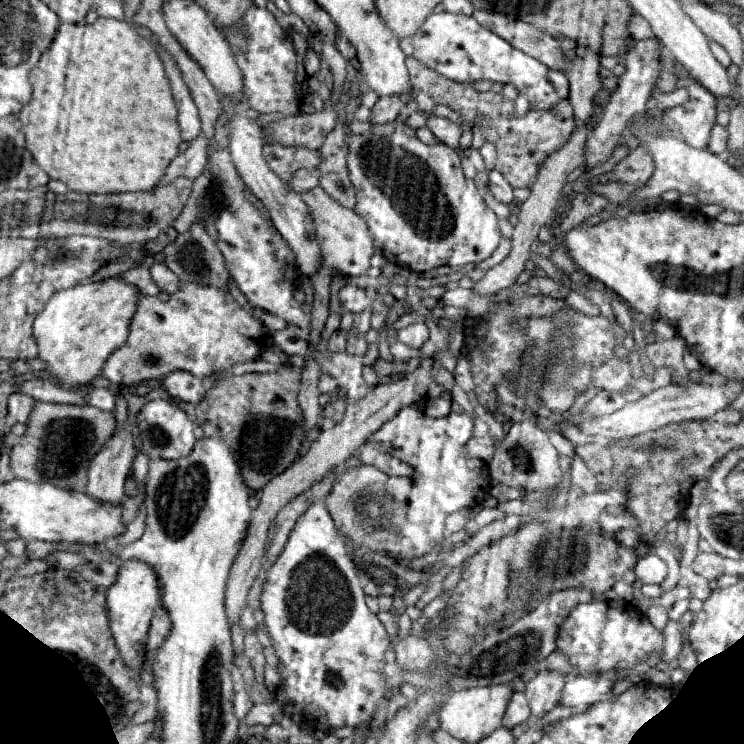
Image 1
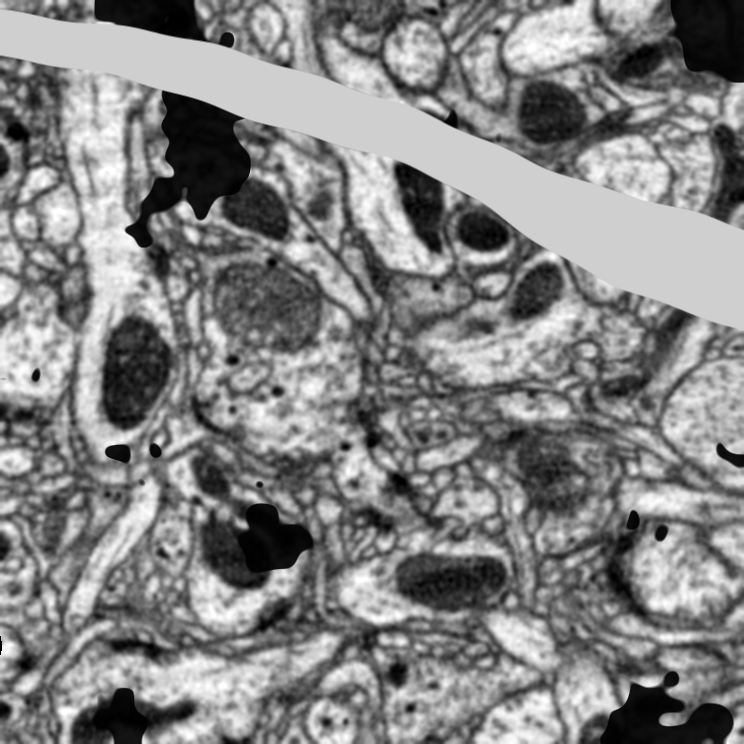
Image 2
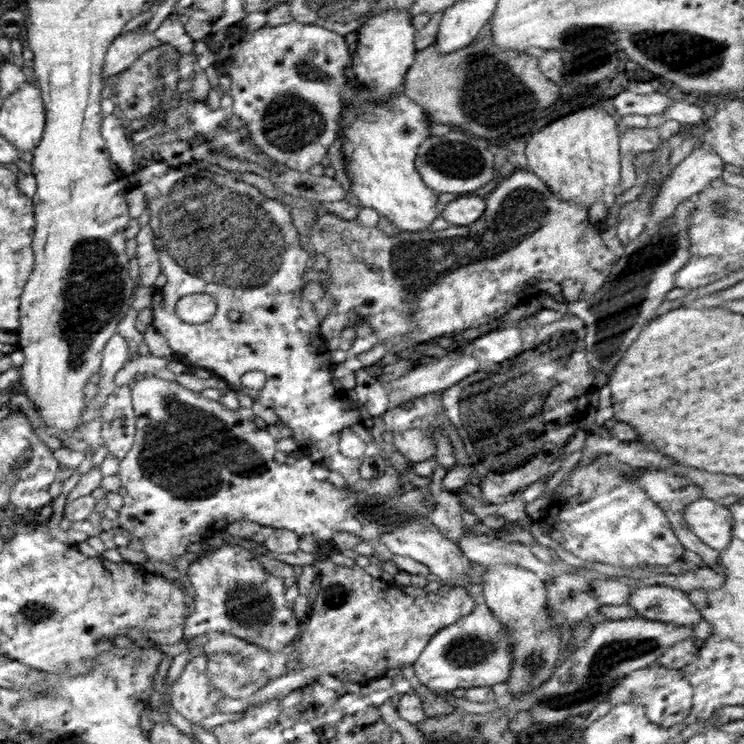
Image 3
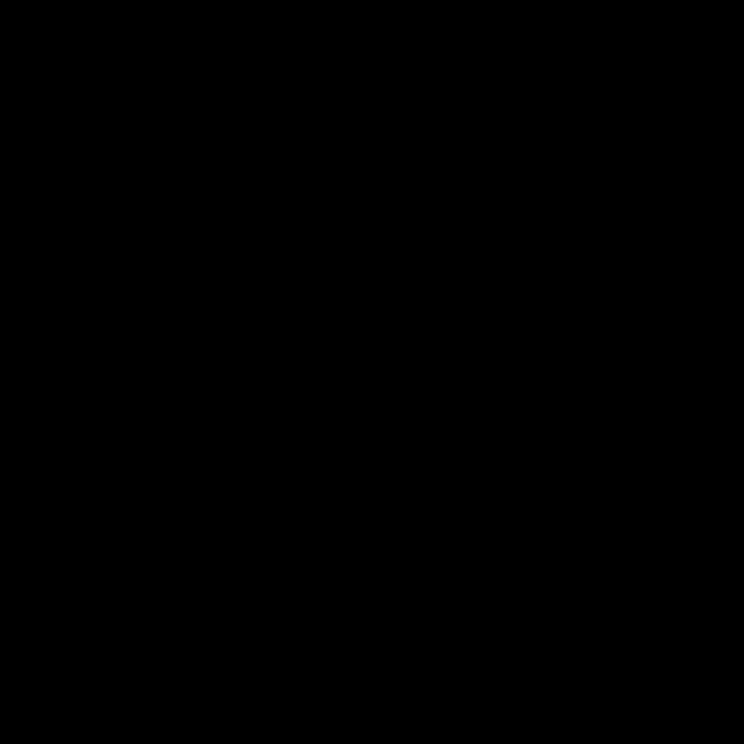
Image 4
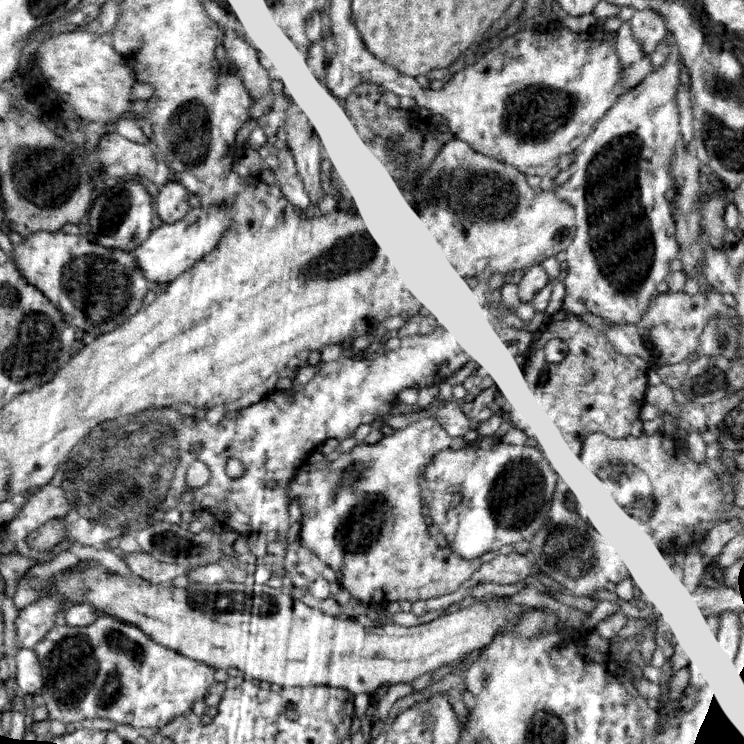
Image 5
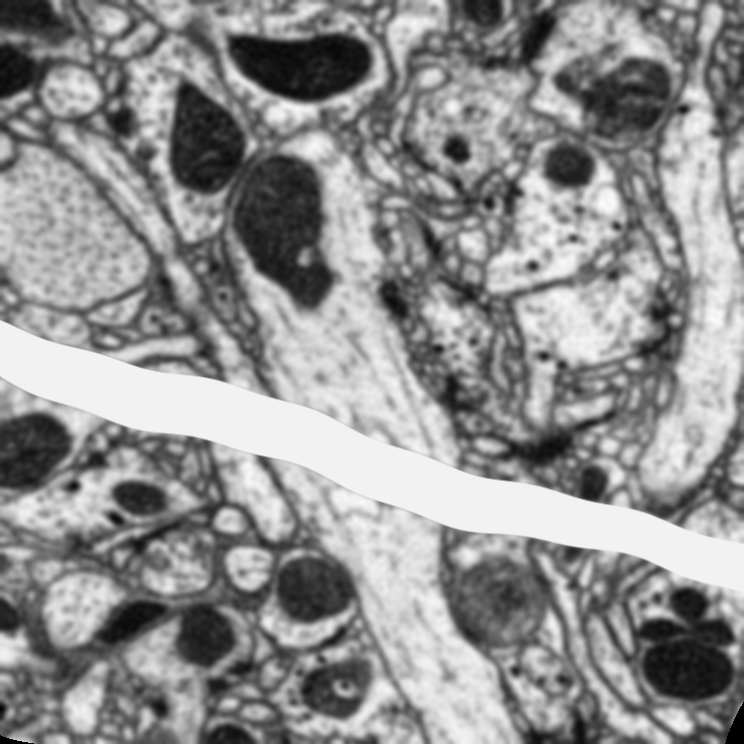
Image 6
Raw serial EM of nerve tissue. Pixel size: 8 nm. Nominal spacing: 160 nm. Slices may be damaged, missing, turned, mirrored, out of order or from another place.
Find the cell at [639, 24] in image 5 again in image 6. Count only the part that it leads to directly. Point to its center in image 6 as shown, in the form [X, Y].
[113, 21]

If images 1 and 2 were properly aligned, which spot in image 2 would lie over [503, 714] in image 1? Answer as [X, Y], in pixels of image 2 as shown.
[42, 239]

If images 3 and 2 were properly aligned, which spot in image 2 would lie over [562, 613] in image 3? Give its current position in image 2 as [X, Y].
[622, 678]

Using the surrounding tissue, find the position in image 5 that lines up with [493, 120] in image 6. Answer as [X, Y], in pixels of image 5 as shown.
[577, 406]

